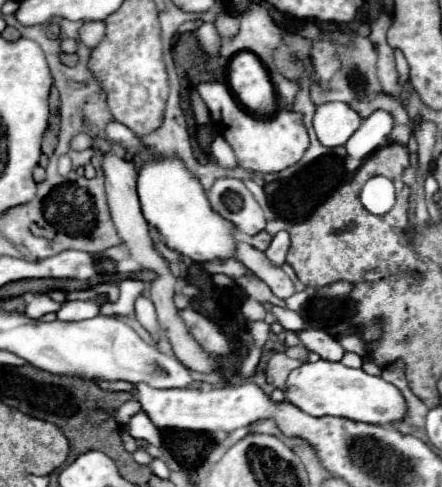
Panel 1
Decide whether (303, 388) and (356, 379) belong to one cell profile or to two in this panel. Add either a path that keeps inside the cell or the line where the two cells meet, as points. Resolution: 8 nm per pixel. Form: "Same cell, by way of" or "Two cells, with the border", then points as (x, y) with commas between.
Same cell, by way of (330, 375)

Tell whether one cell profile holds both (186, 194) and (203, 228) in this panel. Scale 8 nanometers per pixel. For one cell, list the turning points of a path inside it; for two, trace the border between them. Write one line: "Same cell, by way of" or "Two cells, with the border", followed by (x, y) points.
Same cell, by way of (192, 213)

